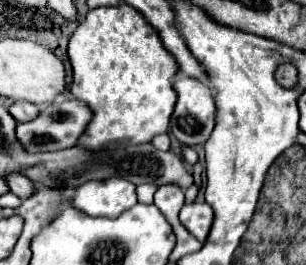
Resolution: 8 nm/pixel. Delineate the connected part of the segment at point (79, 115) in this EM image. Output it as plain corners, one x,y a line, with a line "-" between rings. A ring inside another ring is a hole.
69,99
57,105
47,105
37,119
29,123
17,125
17,137
25,145
27,151
59,151
59,149
71,149
77,145
77,139
83,135
85,127
89,125
89,119
93,119
93,111
85,103
79,103
77,99

